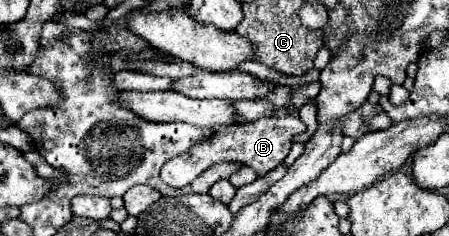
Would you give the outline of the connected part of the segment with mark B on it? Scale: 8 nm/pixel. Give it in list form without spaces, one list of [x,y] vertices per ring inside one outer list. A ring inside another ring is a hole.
[[[272,86],[272,90],[264,96],[264,100],[272,102],[272,106],[274,106],[272,116],[256,120],[256,122],[246,122],[246,124],[222,126],[204,142],[198,142],[188,152],[168,160],[168,164],[164,164],[164,168],[160,172],[162,180],[172,188],[184,188],[194,178],[198,178],[206,168],[210,168],[218,162],[240,162],[244,166],[254,168],[256,174],[262,178],[266,172],[274,170],[288,156],[290,146],[292,146],[292,136],[306,132],[306,124],[300,120],[298,112],[290,108],[292,106],[290,98],[292,98],[290,86]]]

